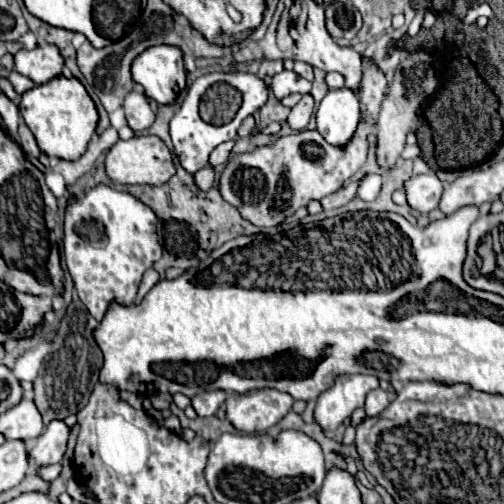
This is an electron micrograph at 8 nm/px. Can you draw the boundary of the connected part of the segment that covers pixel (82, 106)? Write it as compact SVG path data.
M58 75L48 83L36 85L34 89L26 91L22 95L20 115L24 117L40 149L48 157L60 157L68 161L76 161L86 151L86 145L98 125L96 105L88 95L88 91L84 89L84 85L76 77L64 77L64 75Z

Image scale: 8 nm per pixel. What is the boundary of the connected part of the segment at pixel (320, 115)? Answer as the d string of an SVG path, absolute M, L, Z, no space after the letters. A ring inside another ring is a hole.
M328 89L316 111L318 133L334 145L348 143L360 121L358 95L348 89Z

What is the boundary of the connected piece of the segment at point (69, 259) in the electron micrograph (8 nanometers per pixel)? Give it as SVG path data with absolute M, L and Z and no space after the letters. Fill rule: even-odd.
M96 185L84 193L84 199L78 203L70 199L66 209L64 223L64 249L66 249L66 265L76 285L76 293L80 301L88 307L92 317L100 321L112 301L122 305L132 305L140 287L142 273L154 265L162 257L162 249L156 235L156 215L154 211L138 201L134 195L124 191L114 191L106 185Z

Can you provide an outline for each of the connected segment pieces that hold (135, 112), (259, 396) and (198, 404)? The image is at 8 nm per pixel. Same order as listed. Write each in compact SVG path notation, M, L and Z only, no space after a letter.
M134 89L126 95L124 113L132 131L144 131L154 121L154 111L150 109L150 103L146 95L142 93L142 89Z
M260 389L256 393L232 393L226 399L226 419L244 433L266 431L276 425L290 409L294 399L276 389Z
M218 389L218 391L200 393L200 395L192 397L192 407L196 409L196 413L198 413L200 417L210 417L210 415L214 415L216 409L224 403L226 395L228 395L228 393L224 393L224 391L220 391L220 389Z

